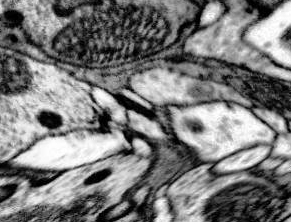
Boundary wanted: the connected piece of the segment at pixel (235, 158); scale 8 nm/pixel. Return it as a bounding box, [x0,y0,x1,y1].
[213,144,271,174]

